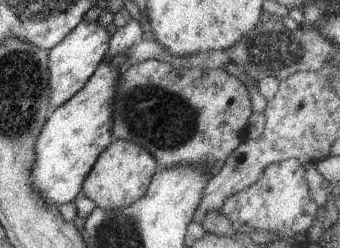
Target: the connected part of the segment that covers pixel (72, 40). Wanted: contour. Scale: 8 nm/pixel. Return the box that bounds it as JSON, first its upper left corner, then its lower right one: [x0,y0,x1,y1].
[48,20,110,110]

